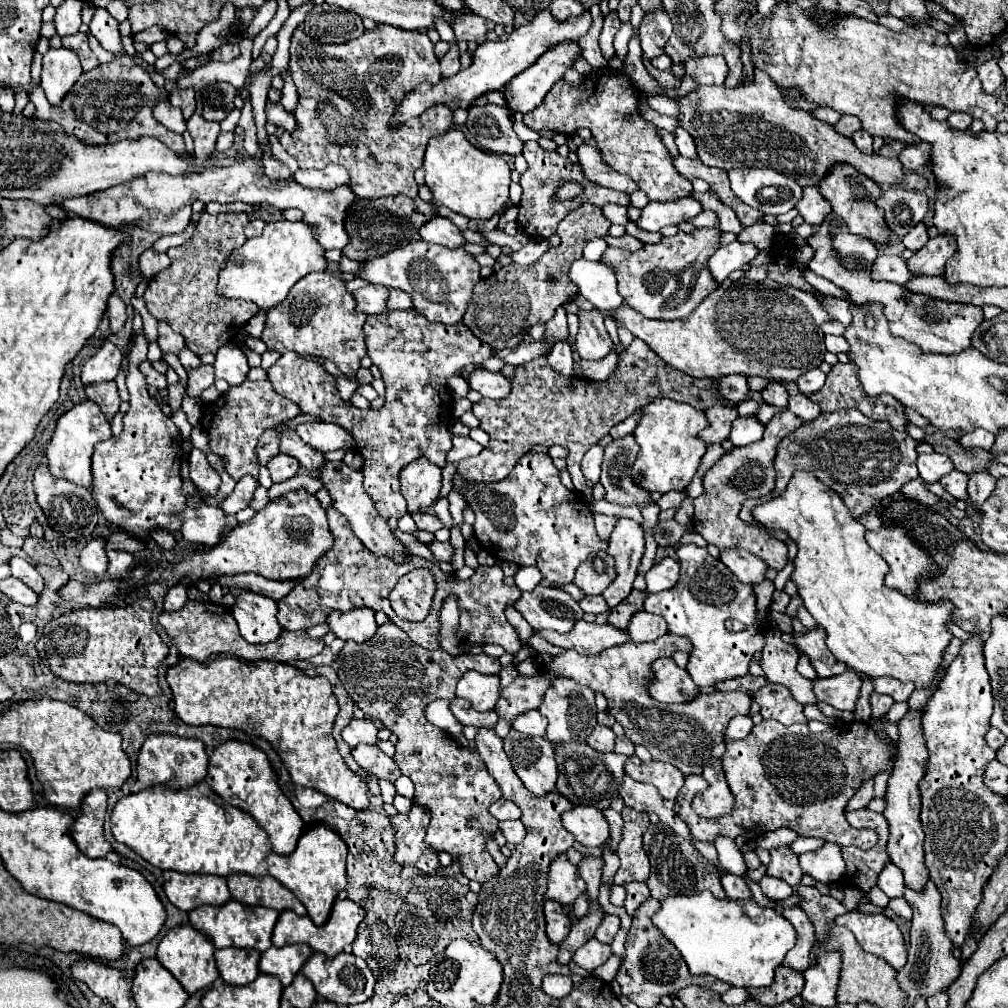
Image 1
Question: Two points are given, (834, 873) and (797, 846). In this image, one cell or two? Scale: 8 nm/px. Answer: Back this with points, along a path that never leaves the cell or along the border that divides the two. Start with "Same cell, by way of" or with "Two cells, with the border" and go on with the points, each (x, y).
Two cells, with the border (798, 856), (802, 855), (802, 853), (807, 853), (808, 851), (816, 851), (816, 849), (819, 849), (823, 845), (823, 842)

